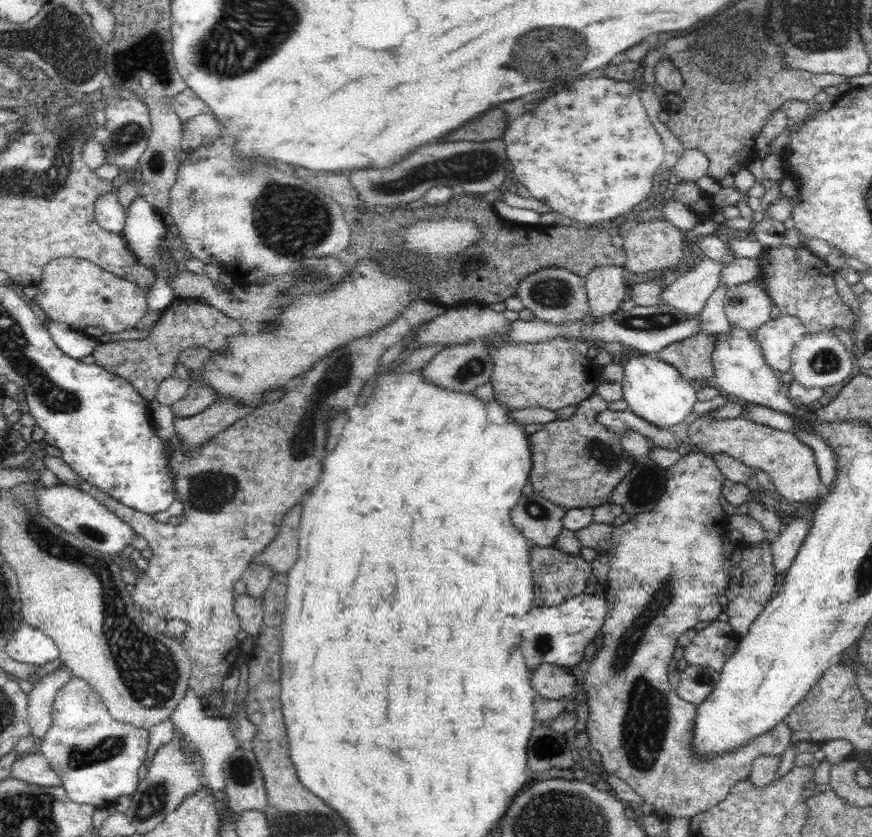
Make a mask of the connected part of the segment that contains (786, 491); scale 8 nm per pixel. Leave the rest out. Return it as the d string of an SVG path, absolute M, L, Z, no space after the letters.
M707 413L692 423L688 435L690 444L706 456L730 455L749 468L764 470L772 477L776 488L775 496L784 502L799 505L822 494L823 486L813 450L797 440L790 431L779 432L744 417L718 421L710 418Z

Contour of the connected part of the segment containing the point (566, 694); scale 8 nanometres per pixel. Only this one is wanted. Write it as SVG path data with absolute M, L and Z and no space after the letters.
M542 663L529 676L535 694L544 698L565 701L575 693L575 679L565 667Z

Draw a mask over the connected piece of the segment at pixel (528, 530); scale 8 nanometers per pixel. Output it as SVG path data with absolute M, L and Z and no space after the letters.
M532 492L522 495L510 510L512 524L531 545L551 547L562 530L565 508Z

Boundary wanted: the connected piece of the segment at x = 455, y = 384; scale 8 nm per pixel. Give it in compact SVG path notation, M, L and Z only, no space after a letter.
M482 341L443 348L424 366L426 381L457 393L474 392L490 374L492 359Z

